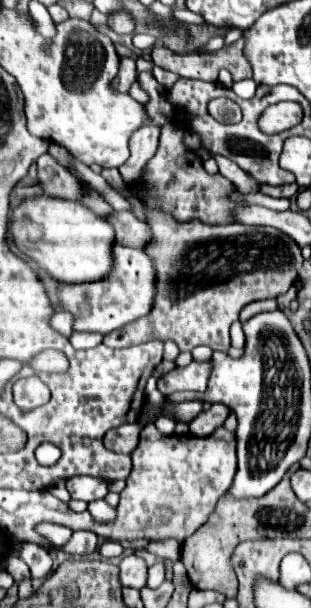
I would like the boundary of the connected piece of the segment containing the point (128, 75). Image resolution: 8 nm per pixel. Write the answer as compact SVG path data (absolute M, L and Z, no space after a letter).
M122 58L122 60L120 60L120 72L118 72L118 76L114 78L112 88L114 88L116 92L128 94L128 90L130 90L130 86L134 84L136 76L138 76L136 62L134 62L132 58Z

